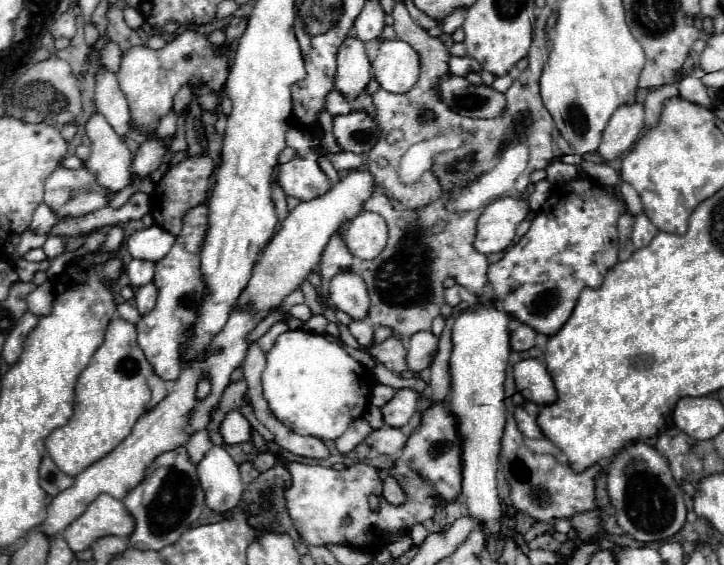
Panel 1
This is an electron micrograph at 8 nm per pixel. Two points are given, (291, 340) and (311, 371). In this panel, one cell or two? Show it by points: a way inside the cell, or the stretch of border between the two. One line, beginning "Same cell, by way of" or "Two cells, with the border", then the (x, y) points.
Same cell, by way of (304, 356)

